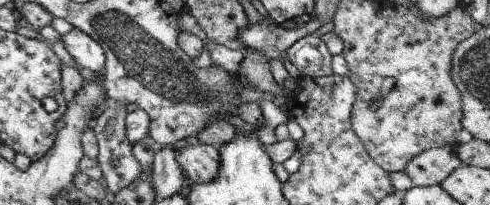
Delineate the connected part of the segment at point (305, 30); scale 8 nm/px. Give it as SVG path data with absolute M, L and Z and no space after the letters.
M315 18L300 29L284 29L262 20L261 23L252 23L252 25L248 23L244 29L240 29L240 41L246 45L246 49L260 51L268 59L278 59L286 67L289 76L298 80L302 73L290 63L289 59L284 59L284 51L324 24Z

